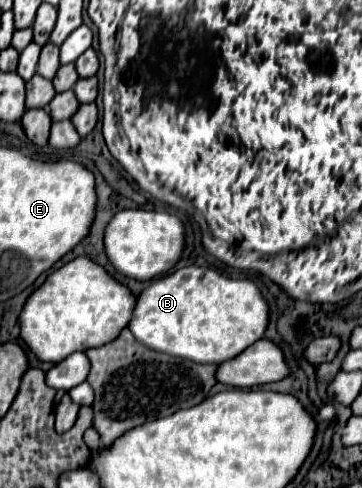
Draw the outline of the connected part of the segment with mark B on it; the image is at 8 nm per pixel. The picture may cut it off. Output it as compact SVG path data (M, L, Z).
M183 267L167 277L155 279L139 297L133 317L129 321L129 329L133 335L155 351L163 351L175 357L185 357L197 363L223 363L229 361L245 347L253 345L255 341L263 339L265 329L269 323L269 305L261 295L261 289L249 279L229 279L213 269L207 267Z

